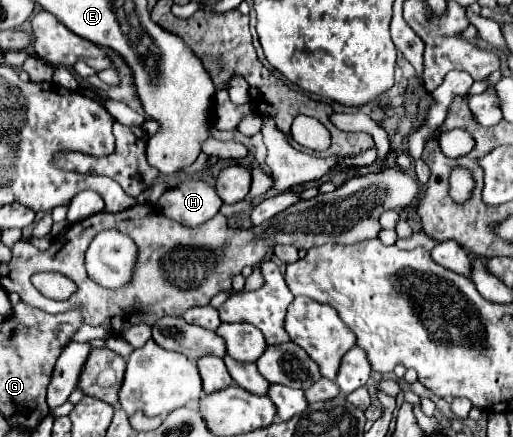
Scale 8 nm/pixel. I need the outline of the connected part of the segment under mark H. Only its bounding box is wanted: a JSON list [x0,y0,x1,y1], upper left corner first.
[157,179,223,227]

